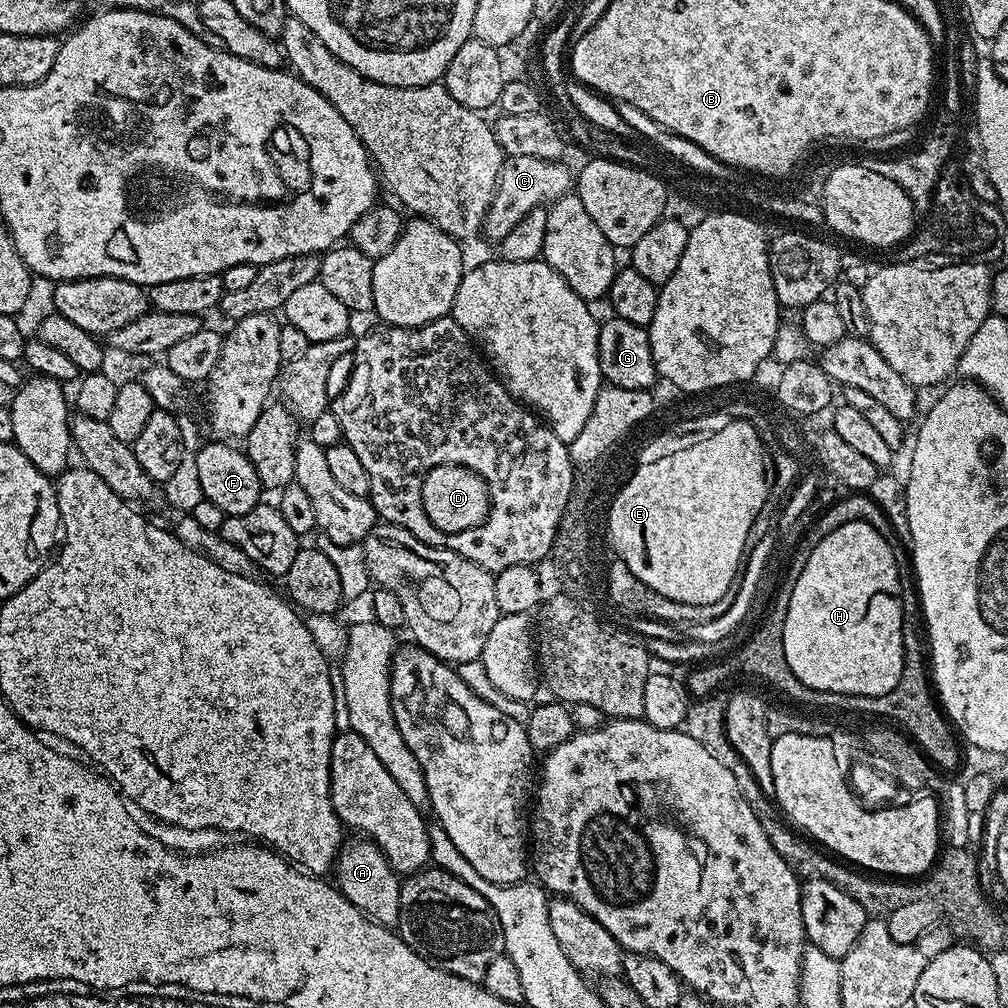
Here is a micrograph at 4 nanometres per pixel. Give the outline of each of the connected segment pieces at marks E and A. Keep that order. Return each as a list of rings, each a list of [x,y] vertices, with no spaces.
[[[732,418],[732,427],[725,428],[724,432],[720,432],[718,436],[712,438],[712,440],[705,440],[704,443],[696,445],[694,448],[688,448],[684,452],[676,452],[675,455],[667,456],[667,459],[660,460],[660,464],[650,464],[645,467],[643,471],[639,472],[635,480],[632,480],[631,484],[628,484],[628,488],[624,489],[623,495],[616,500],[616,506],[612,512],[612,533],[610,533],[610,544],[613,546],[613,550],[619,556],[622,562],[626,562],[628,572],[634,574],[634,578],[638,578],[638,582],[646,582],[646,586],[650,586],[652,590],[658,590],[658,594],[666,594],[666,598],[675,598],[678,602],[694,602],[695,604],[701,604],[702,602],[715,602],[717,598],[722,598],[722,594],[726,594],[726,590],[730,590],[730,582],[734,578],[736,572],[741,571],[742,565],[740,559],[744,553],[744,547],[746,546],[746,538],[750,534],[750,530],[754,526],[754,522],[758,518],[758,514],[762,510],[762,506],[768,501],[768,494],[770,491],[770,464],[764,461],[764,444],[765,441],[756,432],[756,428],[749,420],[743,418]]]
[[[366,838],[356,840],[350,844],[345,843],[337,853],[334,865],[336,886],[353,906],[362,910],[377,924],[395,929],[400,923],[401,879],[376,844]]]

